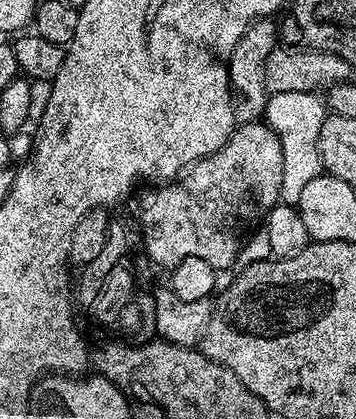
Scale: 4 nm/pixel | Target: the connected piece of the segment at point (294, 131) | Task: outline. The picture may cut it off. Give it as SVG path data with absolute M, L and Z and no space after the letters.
M310 91L269 95L263 118L268 126L274 129L274 133L282 145L284 172L282 173L280 202L289 205L299 204L302 189L306 189L308 182L314 181L314 177L318 177L322 173L320 134L326 118L325 100L319 94Z

